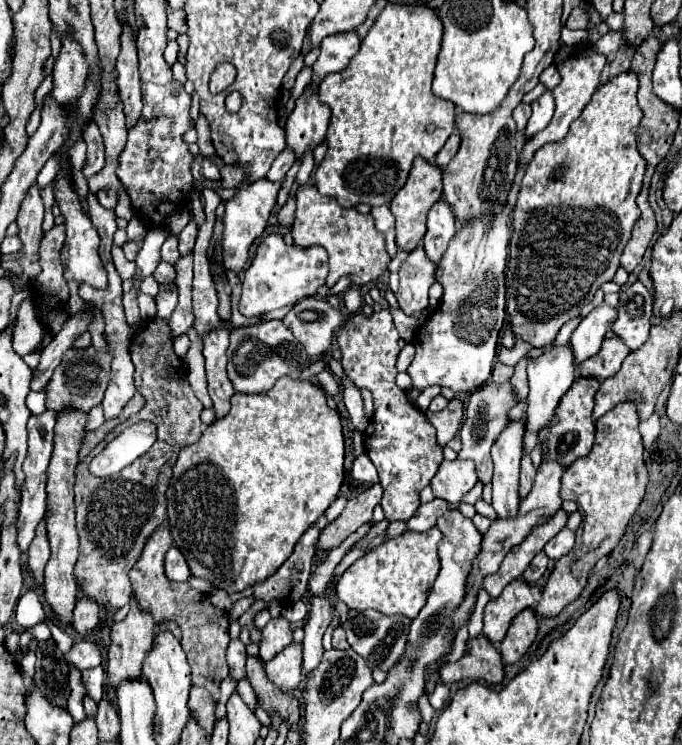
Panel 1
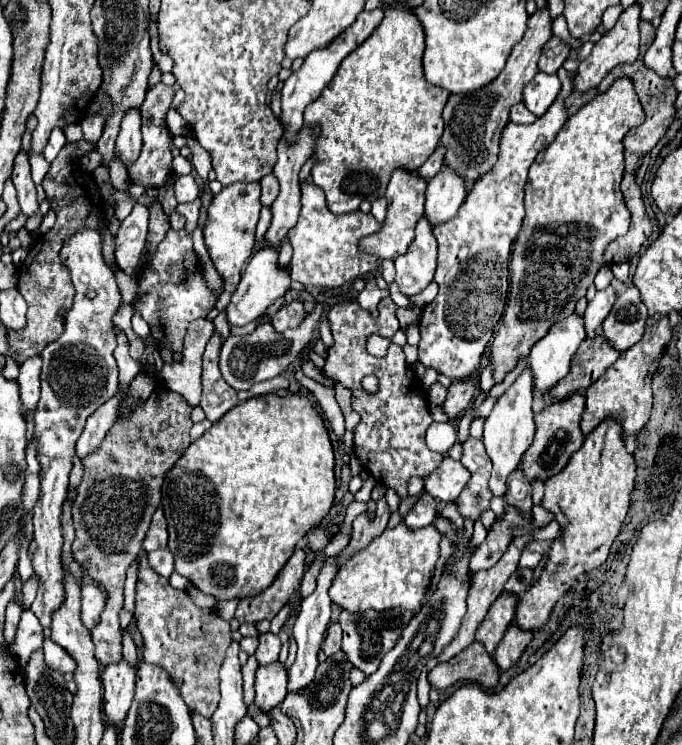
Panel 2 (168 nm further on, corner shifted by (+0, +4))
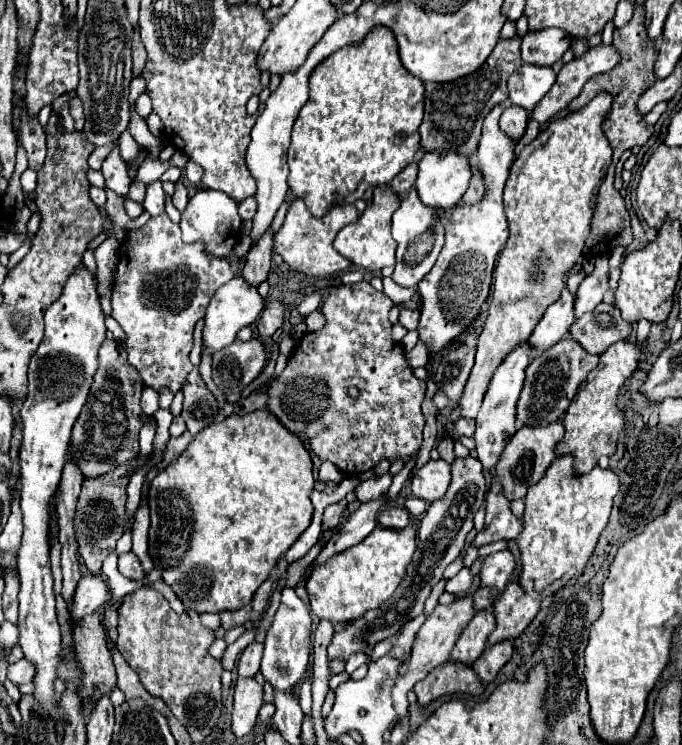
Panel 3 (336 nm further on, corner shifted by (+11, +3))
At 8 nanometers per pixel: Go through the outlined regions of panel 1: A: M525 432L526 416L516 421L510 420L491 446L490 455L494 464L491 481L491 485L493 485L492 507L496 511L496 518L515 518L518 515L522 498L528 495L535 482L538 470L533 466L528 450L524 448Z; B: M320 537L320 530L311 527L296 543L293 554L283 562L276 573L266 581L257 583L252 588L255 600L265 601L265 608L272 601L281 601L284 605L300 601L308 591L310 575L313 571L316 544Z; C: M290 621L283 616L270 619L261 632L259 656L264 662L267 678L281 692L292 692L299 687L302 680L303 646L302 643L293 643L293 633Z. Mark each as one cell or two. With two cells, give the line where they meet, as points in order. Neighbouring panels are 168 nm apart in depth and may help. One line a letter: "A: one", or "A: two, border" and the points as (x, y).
A: two, border (525, 449), (519, 461), (517, 492), (521, 498)
B: one
C: two, border (292, 642), (278, 653), (264, 663)

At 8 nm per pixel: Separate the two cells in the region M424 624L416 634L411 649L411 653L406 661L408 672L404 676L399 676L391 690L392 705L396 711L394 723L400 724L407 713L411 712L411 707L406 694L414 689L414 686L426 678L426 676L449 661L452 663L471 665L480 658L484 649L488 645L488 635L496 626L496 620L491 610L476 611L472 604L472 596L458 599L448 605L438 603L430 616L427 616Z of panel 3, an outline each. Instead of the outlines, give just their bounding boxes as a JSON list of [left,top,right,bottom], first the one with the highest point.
[[391,596,476,725],[449,610,496,665]]

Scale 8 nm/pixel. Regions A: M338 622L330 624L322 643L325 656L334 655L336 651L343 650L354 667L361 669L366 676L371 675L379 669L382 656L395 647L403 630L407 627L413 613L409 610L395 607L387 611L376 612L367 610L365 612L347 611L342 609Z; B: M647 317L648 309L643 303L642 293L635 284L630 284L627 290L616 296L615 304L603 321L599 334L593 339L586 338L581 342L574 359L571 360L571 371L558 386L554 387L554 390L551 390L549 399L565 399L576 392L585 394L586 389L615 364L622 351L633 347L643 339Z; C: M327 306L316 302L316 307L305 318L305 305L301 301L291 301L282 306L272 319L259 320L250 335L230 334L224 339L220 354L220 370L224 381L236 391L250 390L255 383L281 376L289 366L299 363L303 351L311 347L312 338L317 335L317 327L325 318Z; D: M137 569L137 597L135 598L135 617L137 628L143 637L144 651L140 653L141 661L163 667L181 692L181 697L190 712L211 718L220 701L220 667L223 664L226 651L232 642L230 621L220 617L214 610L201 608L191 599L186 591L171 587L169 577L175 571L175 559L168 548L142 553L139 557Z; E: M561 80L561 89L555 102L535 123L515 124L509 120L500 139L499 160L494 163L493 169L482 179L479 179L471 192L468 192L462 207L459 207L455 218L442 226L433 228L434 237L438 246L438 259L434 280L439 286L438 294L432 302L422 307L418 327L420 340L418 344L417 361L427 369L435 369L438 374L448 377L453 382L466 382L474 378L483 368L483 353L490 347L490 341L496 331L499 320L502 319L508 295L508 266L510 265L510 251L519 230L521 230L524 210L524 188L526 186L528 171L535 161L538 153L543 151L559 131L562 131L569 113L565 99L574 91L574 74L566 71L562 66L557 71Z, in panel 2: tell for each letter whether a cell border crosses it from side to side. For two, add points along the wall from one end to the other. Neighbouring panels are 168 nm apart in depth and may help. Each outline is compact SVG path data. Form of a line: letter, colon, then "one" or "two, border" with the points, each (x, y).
A: two, border (338, 621), (338, 625), (341, 628), (342, 649)
B: two, border (599, 332), (610, 342), (620, 352)
C: two, border (305, 318), (298, 327), (287, 329), (283, 332), (276, 330), (270, 322), (271, 320)
D: two, border (147, 554), (148, 563), (167, 578)
E: one

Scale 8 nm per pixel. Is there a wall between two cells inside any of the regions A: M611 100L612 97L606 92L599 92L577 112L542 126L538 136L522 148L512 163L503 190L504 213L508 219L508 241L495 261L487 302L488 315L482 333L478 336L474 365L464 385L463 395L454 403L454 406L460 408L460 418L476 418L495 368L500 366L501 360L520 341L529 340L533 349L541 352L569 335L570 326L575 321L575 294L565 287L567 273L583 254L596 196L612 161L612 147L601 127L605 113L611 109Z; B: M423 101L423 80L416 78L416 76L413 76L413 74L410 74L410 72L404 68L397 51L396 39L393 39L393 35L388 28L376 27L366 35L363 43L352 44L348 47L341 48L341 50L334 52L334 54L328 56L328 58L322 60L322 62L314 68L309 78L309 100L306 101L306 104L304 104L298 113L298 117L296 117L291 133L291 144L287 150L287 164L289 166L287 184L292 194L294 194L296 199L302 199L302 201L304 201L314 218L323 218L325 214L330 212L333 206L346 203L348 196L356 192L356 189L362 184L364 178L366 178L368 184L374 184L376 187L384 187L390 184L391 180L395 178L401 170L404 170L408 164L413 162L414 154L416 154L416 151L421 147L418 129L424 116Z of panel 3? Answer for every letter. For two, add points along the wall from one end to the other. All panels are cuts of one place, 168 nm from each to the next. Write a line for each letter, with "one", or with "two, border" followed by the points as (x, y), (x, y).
A: two, border (564, 286), (557, 298), (543, 312), (535, 324), (528, 337), (529, 339)
B: one

